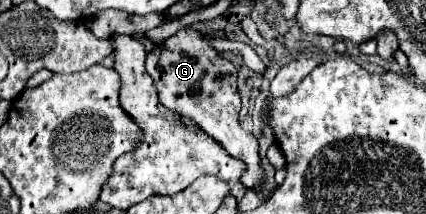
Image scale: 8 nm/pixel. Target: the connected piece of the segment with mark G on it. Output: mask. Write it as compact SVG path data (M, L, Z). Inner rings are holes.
M183 28L169 40L155 46L147 56L147 72L159 88L159 100L165 108L191 118L203 128L217 144L221 144L229 156L245 164L241 184L251 190L265 182L267 174L261 166L257 138L239 126L241 98L237 92L237 70L229 60L223 60L211 42L193 28Z

